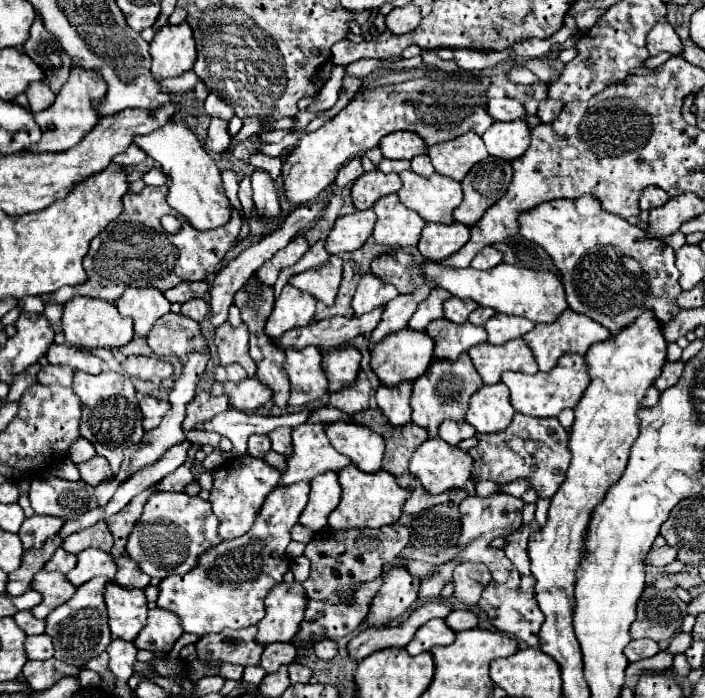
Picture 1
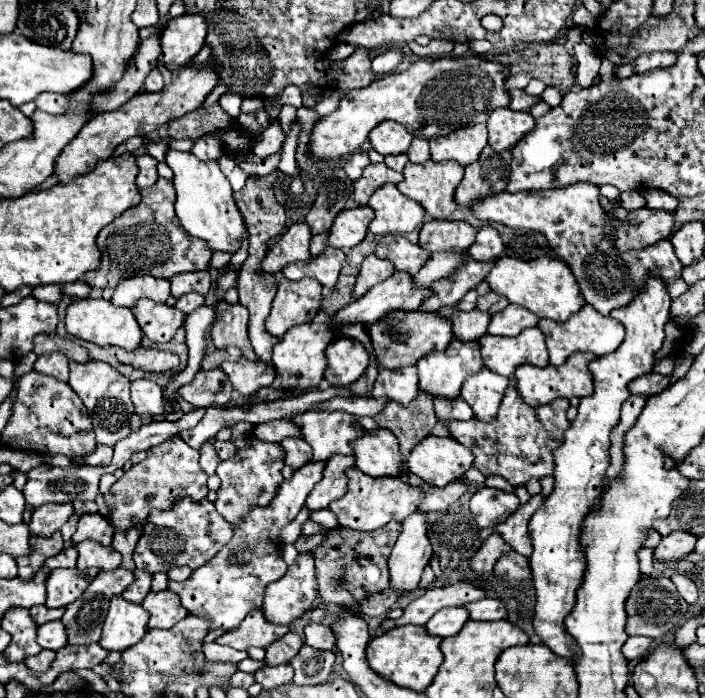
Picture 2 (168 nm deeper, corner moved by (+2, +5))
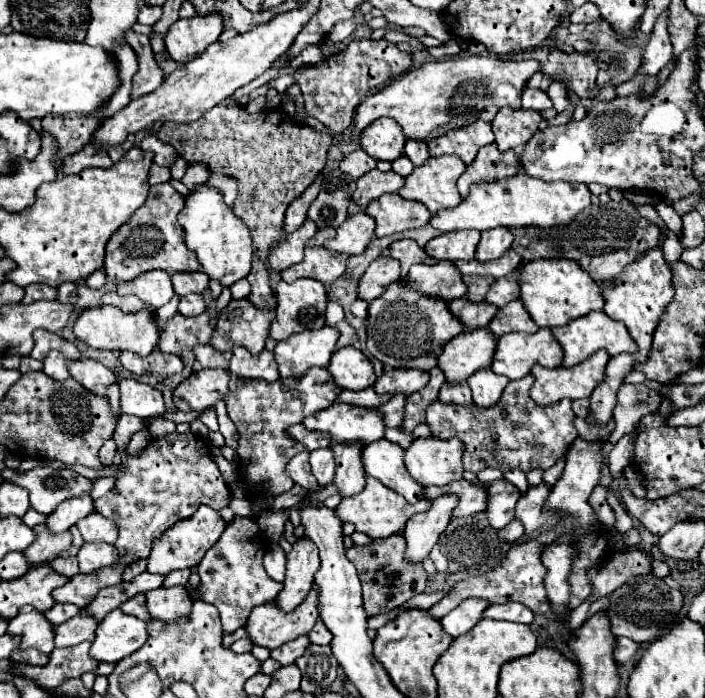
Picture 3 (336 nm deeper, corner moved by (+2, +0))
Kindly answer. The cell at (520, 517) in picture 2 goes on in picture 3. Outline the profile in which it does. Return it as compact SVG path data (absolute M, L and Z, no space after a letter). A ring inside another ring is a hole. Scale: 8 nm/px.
M541 483L537 487L529 487L529 491L517 501L515 519L519 519L525 525L525 535L541 531L541 527L547 523L541 509L543 509L543 505L547 501L549 491L551 491L549 485Z

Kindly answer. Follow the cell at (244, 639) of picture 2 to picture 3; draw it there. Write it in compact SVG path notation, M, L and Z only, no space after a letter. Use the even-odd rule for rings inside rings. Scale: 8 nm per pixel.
M313 589L305 603L301 603L291 613L283 613L275 607L275 603L255 607L249 615L249 621L245 623L245 631L253 645L277 649L279 645L293 641L299 635L307 635L313 629L317 617L317 589Z

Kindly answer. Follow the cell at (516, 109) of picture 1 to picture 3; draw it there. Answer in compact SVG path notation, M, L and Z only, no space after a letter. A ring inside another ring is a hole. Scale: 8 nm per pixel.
M525 89L525 93L521 95L521 105L523 105L523 109L535 109L535 111L553 107L547 93L541 89Z

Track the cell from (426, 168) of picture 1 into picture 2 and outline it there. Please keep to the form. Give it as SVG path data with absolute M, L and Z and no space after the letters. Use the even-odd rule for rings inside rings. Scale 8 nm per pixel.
M413 138L411 148L407 150L407 156L411 162L425 162L429 160L429 142L425 138Z

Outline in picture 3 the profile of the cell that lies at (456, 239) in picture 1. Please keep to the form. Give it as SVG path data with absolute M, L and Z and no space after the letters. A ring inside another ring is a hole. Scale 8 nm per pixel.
M451 231L433 237L423 249L429 257L437 261L457 261L457 259L473 259L477 243L479 231Z

